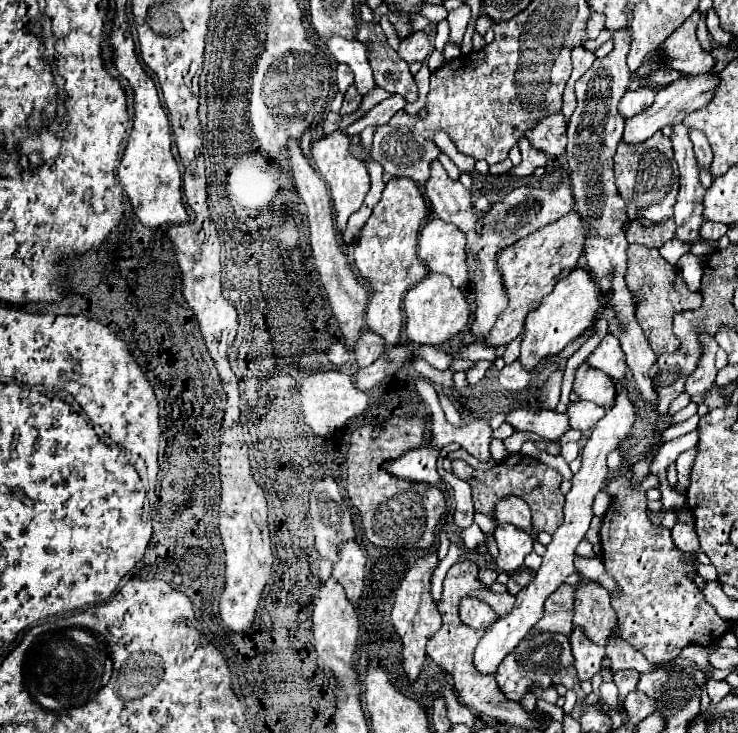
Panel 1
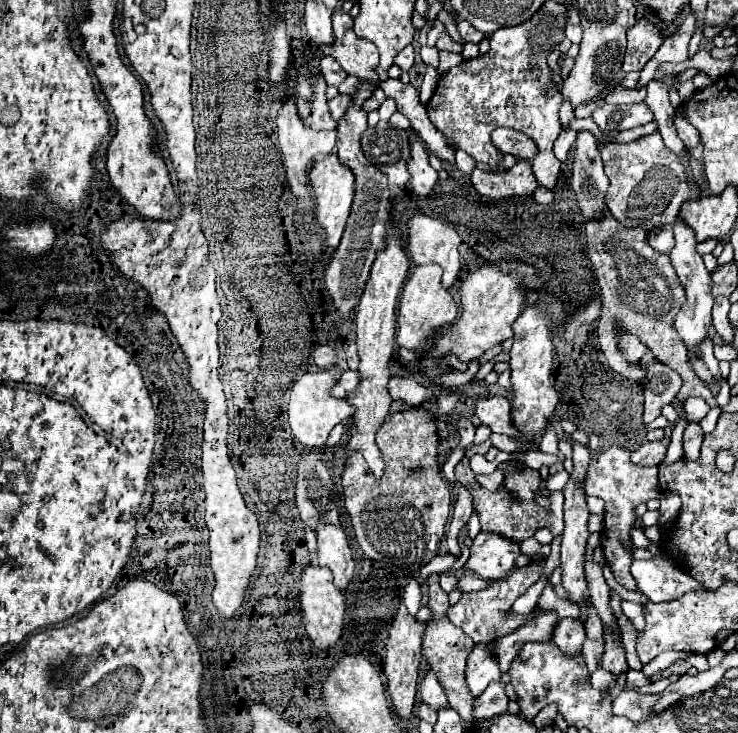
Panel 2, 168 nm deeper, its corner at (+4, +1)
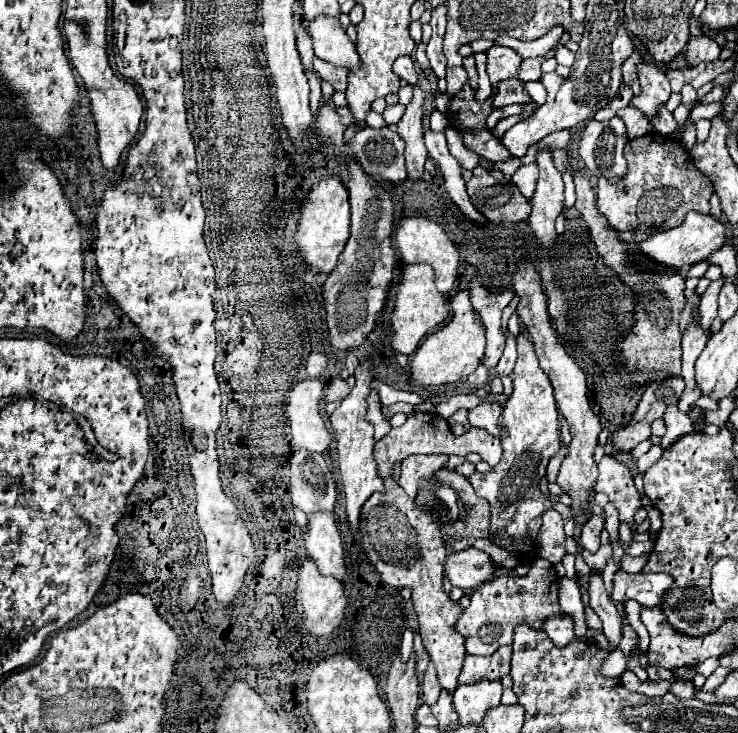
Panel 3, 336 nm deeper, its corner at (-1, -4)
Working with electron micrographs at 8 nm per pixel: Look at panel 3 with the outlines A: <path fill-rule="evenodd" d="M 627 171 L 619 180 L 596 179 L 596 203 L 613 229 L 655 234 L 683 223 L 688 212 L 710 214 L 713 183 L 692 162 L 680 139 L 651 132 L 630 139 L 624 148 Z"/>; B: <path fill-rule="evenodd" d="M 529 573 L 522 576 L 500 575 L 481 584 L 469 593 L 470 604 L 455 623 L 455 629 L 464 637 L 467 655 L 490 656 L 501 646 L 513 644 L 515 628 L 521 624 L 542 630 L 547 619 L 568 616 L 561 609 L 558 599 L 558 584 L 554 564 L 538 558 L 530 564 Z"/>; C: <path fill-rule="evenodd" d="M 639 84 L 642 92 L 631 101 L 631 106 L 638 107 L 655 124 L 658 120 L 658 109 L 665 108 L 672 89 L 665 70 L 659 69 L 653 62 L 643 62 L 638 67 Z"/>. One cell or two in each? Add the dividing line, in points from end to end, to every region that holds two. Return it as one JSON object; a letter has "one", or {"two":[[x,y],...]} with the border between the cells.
{"A":"one","B":"one","C":"one"}

